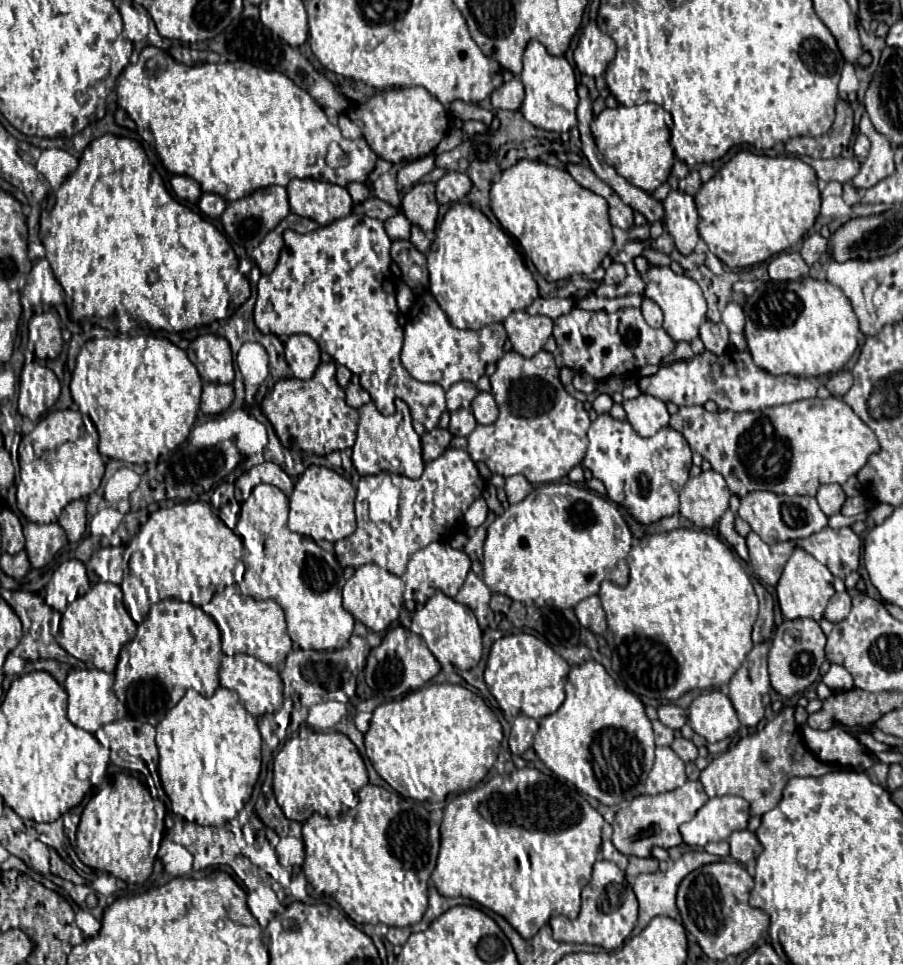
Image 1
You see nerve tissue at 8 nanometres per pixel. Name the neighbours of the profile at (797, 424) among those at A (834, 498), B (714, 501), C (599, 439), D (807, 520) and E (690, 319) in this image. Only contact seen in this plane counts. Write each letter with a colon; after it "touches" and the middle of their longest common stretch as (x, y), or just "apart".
A: touches (826, 484)
B: touches (724, 479)
C: touches (683, 437)
D: touches (777, 494)
E: apart

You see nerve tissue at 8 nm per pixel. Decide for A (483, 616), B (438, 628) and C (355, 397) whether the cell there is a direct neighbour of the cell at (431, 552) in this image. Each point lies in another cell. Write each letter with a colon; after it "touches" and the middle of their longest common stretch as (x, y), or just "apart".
A: touches (462, 584)
B: touches (441, 592)
C: apart

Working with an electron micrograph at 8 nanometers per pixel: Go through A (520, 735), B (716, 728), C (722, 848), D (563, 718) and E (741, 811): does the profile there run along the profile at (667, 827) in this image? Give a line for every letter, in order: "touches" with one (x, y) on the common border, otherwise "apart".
A: apart
B: apart
C: apart
D: touches (637, 796)
E: touches (690, 820)

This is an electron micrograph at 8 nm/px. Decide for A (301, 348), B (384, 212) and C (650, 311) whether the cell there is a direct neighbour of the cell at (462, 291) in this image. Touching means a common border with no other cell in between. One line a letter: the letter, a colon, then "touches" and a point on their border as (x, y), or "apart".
A: apart
B: apart
C: apart

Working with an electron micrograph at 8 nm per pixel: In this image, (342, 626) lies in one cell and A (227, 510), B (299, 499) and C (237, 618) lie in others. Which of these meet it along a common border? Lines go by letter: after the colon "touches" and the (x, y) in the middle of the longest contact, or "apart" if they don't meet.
A: touches (239, 516)
B: touches (293, 530)
C: touches (277, 604)

